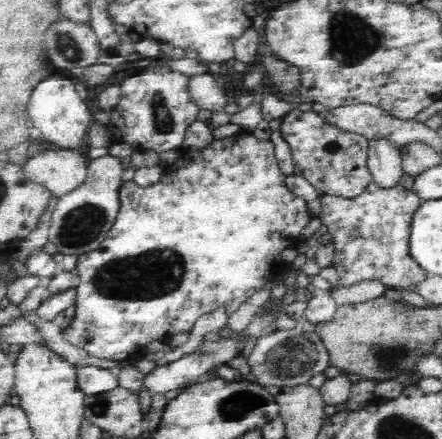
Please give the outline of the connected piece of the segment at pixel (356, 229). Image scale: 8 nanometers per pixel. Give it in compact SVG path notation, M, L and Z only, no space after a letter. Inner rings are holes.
M372 182L363 194L355 198L343 198L342 196L322 195L321 212L319 221L323 226L327 226L331 234L333 243L333 260L331 266L337 270L341 278L342 286L353 286L363 280L379 280L387 291L397 293L401 288L407 289L415 282L419 282L426 272L409 256L408 237L410 236L410 226L422 200L412 190L407 190L399 184L391 188L381 188Z

